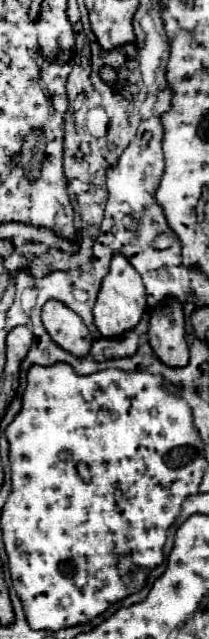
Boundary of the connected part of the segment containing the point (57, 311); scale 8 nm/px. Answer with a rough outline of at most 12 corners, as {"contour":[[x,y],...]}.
{"contour":[[59,300],[43,306],[49,336],[73,356],[87,356],[91,332]]}

